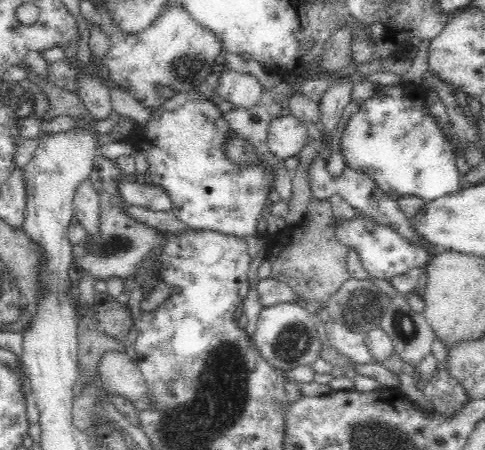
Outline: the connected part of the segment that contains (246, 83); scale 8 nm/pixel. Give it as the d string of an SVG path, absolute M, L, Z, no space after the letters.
M224 72L217 86L217 99L226 100L232 108L250 109L264 92L256 78L240 72Z

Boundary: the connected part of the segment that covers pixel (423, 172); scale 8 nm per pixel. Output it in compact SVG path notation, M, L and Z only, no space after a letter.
M402 85L378 88L376 93L351 115L341 137L340 148L344 154L345 164L367 172L393 199L396 199L396 196L418 196L428 202L460 189L462 176L456 166L454 144L446 139L434 118L424 114L422 108L422 100L418 100L410 88L406 90Z

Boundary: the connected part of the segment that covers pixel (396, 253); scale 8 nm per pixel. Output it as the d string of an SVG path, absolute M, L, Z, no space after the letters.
M362 214L350 219L335 228L337 239L355 250L361 260L362 267L371 278L391 282L391 279L406 274L414 268L425 268L431 254L428 247L412 242L399 235L392 227L376 223L374 219Z

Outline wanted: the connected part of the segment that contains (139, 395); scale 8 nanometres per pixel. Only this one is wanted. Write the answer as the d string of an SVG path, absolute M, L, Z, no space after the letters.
M109 351L100 359L97 374L107 392L138 402L148 400L147 382L140 367L127 354Z

